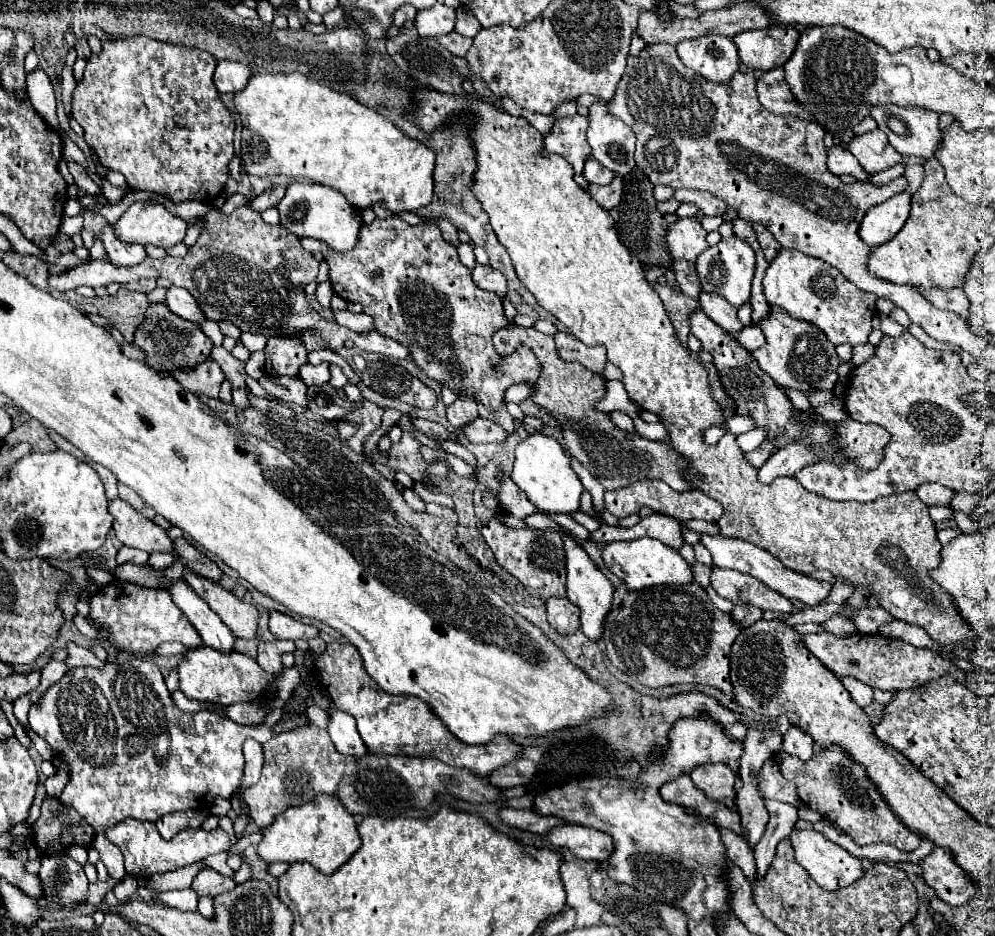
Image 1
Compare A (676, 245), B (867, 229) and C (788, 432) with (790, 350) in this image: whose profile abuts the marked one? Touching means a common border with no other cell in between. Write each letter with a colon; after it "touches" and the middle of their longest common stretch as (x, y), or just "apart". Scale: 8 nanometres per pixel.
A: apart
B: apart
C: touches (766, 372)

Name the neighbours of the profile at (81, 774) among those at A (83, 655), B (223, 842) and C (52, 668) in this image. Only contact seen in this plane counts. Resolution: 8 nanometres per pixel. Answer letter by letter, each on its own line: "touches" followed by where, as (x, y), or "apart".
A: touches (88, 666)
B: touches (129, 817)
C: touches (55, 682)

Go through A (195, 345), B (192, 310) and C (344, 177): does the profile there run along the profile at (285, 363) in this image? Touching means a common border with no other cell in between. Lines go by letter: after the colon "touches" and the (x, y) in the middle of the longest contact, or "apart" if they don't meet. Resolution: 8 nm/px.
A: apart
B: apart
C: apart

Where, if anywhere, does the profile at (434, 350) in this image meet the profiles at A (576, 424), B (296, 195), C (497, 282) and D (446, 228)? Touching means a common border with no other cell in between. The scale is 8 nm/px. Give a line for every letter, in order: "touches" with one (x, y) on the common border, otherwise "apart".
A: touches (516, 350)
B: touches (330, 245)
C: touches (483, 288)
D: touches (443, 236)

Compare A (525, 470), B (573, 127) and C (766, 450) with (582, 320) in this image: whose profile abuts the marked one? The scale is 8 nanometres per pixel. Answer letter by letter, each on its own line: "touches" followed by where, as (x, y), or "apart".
A: apart
B: touches (555, 154)
C: touches (749, 462)

